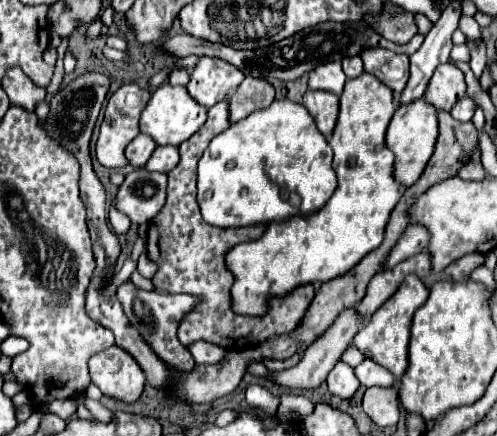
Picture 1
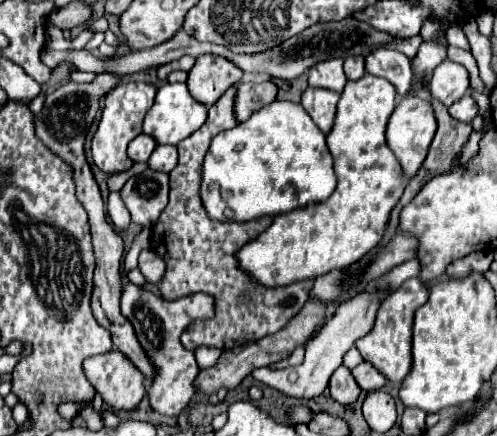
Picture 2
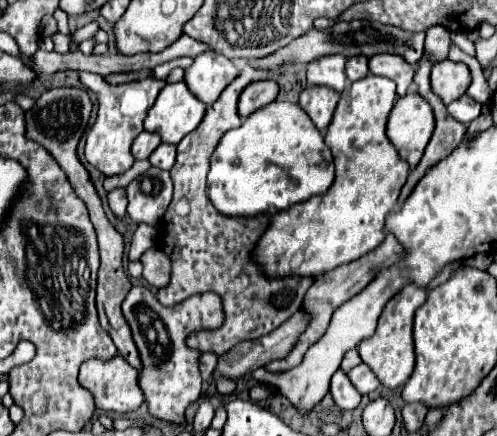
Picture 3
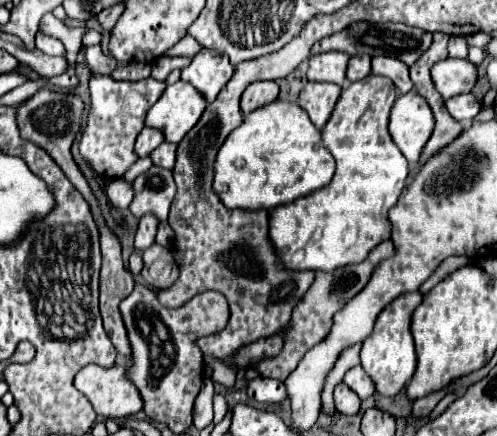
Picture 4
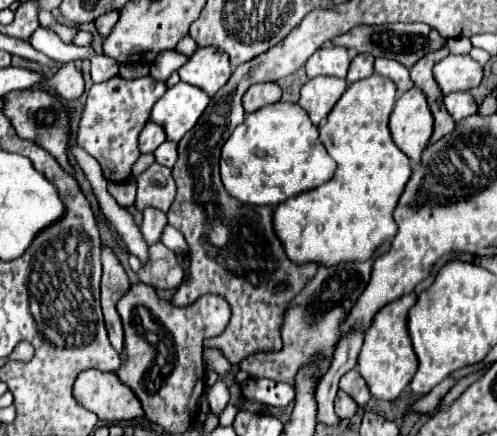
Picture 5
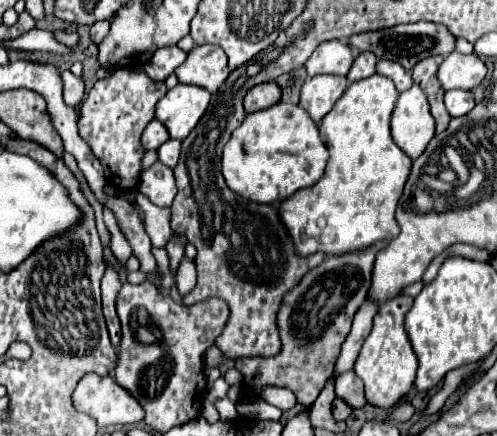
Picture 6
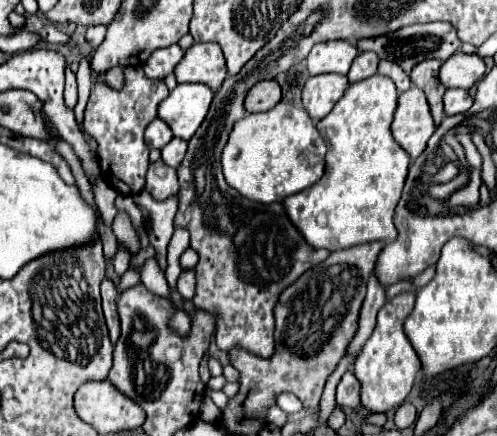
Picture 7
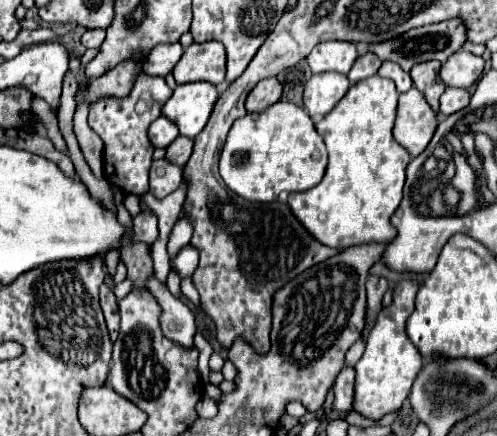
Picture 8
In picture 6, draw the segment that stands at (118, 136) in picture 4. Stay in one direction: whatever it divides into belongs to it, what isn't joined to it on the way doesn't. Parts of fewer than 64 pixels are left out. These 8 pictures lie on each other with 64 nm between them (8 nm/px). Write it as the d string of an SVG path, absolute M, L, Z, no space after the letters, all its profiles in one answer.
M118 68L110 78L102 78L88 92L80 110L80 136L88 140L94 156L104 166L104 178L110 186L130 192L138 186L142 174L144 148L140 144L142 130L154 118L156 102L168 92L164 82L148 80L144 72L134 72L128 68Z

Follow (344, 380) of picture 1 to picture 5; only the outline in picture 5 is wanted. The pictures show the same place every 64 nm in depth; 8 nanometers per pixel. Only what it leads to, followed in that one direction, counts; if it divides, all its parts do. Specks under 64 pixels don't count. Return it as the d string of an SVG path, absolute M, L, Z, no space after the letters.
M338 392L336 402L334 402L334 410L336 410L338 418L352 418L356 414L356 406L352 404L352 400L348 400L344 396L344 392Z

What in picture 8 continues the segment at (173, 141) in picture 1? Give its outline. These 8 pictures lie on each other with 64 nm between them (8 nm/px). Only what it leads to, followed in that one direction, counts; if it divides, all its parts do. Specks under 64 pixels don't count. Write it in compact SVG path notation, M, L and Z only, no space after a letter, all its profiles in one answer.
M190 82L176 86L172 98L164 104L162 114L178 124L180 134L196 138L218 100L218 90L210 82Z

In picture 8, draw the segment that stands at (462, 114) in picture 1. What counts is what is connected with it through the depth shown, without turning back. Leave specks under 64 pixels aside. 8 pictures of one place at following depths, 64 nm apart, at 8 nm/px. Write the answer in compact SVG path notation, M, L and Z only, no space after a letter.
M446 88L444 94L440 96L440 114L450 116L470 104L470 94L468 90L456 90L456 88Z

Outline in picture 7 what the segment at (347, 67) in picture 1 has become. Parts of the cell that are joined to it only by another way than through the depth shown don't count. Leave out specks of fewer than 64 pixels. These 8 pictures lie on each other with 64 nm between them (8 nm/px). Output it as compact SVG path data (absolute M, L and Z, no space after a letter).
M360 52L356 56L356 60L352 62L352 68L350 72L346 74L350 82L360 82L364 78L370 78L372 74L376 74L376 68L378 68L378 56L374 52Z

